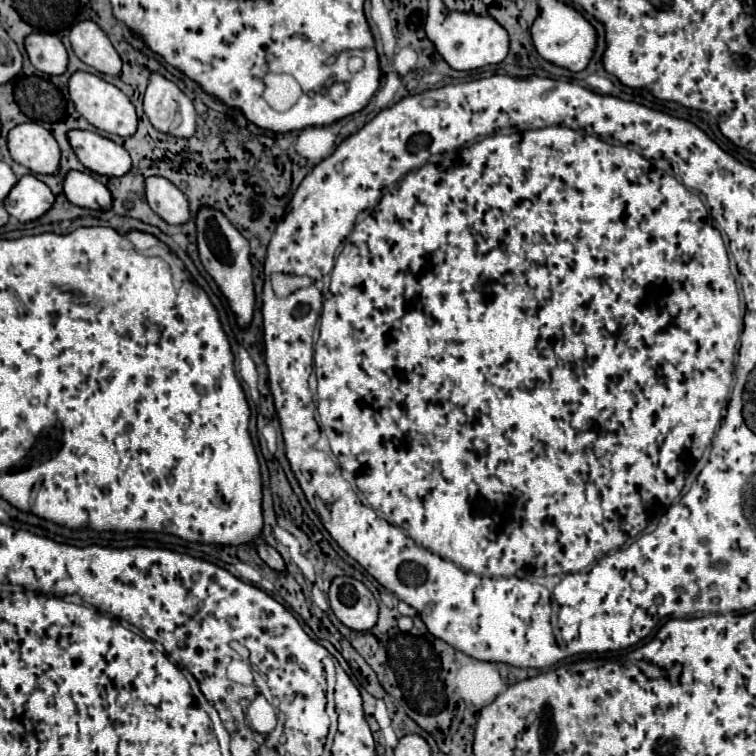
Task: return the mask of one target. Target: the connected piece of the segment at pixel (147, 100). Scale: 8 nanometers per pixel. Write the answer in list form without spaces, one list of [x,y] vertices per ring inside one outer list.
[[[152,73],[144,93],[144,113],[150,123],[174,137],[192,137],[196,131],[196,111],[192,101],[176,83],[160,73]]]

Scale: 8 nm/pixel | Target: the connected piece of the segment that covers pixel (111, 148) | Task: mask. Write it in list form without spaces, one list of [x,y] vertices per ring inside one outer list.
[[[70,129],[68,141],[82,165],[94,173],[120,177],[130,171],[132,161],[124,147],[116,145],[112,139],[102,137],[94,131],[84,129]]]

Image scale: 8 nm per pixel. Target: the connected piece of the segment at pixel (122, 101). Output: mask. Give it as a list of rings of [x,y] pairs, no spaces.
[[[76,71],[72,73],[72,77],[68,79],[68,93],[72,103],[76,105],[76,111],[88,121],[92,123],[96,129],[106,131],[106,133],[116,133],[116,135],[134,135],[136,127],[138,127],[138,117],[134,111],[134,105],[130,103],[130,99],[112,83],[104,81],[98,75],[86,73],[86,71]]]

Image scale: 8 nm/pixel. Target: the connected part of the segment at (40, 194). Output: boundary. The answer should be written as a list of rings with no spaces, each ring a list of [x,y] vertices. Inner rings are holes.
[[[28,173],[18,179],[18,183],[12,187],[2,203],[12,217],[26,223],[42,217],[52,207],[54,195],[44,181]]]

